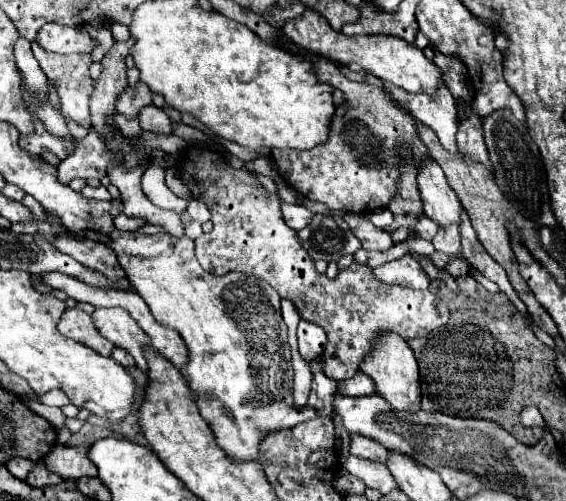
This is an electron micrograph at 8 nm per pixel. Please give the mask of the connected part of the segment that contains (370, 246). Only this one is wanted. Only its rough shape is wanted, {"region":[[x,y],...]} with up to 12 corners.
{"region":[[346,214],[362,248],[386,252],[394,246],[386,230],[364,214]]}

